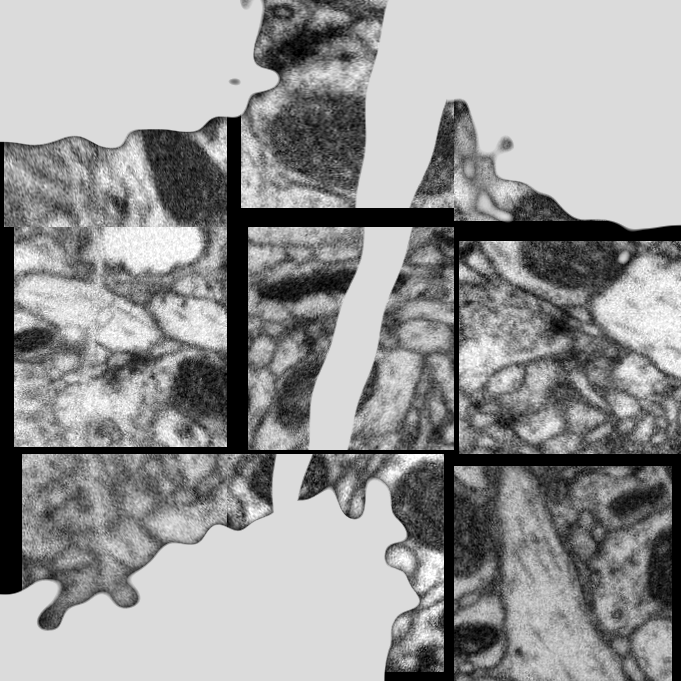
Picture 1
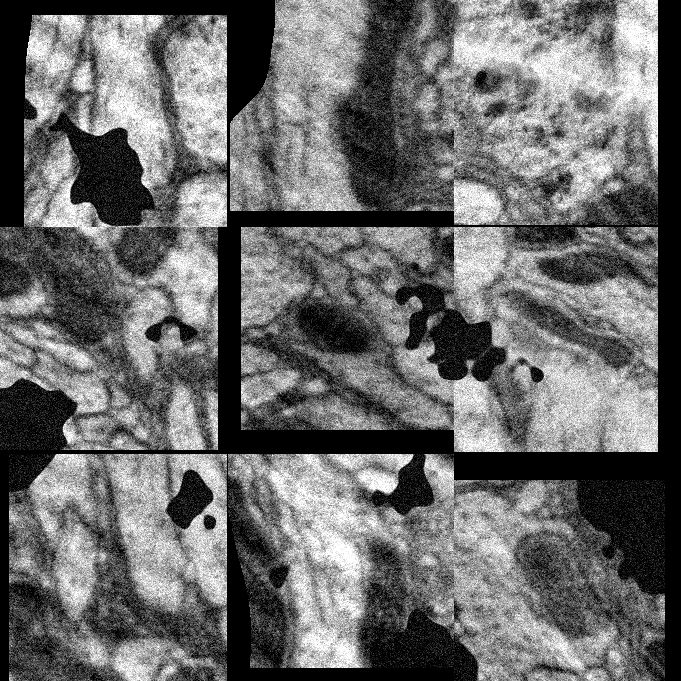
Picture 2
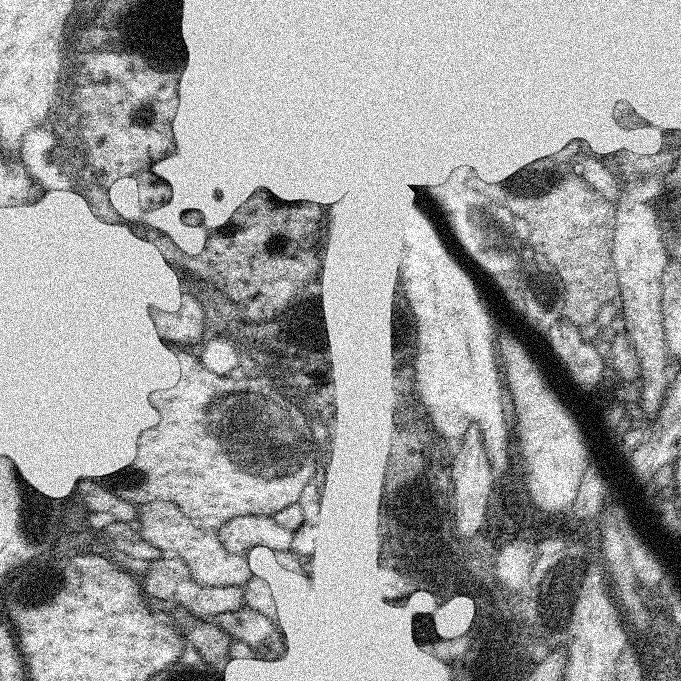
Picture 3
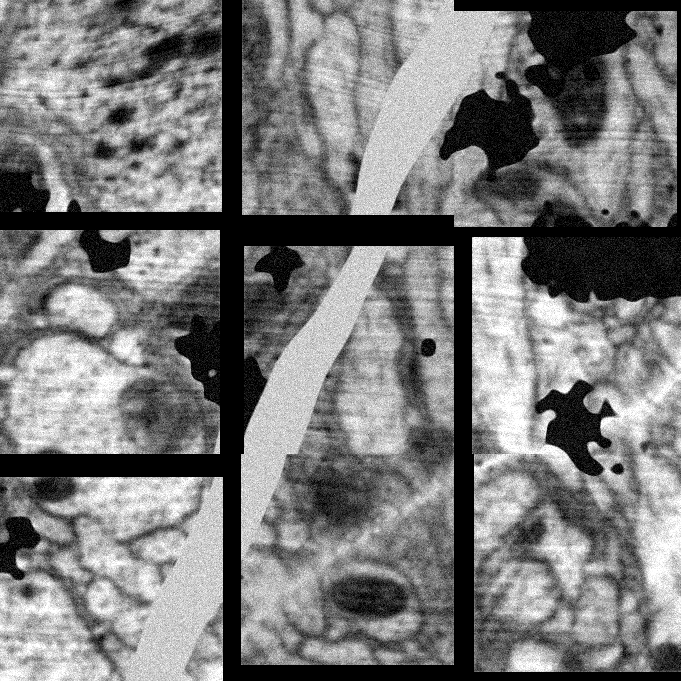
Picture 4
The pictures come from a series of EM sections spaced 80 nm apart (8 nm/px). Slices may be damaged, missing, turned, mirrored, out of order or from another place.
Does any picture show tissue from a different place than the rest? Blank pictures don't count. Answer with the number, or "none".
1

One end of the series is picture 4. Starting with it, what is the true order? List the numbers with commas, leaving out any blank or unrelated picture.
4, 2, 3

